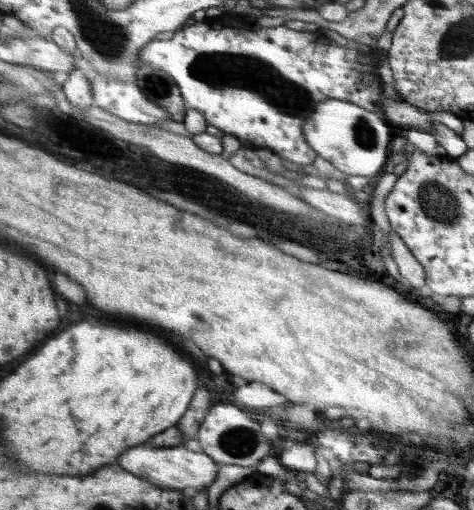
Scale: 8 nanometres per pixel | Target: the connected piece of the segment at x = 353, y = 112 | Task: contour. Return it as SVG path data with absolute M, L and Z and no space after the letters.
M343 100L323 101L306 120L306 141L321 158L331 162L345 175L376 177L385 166L387 146L389 146L389 124L352 102Z

